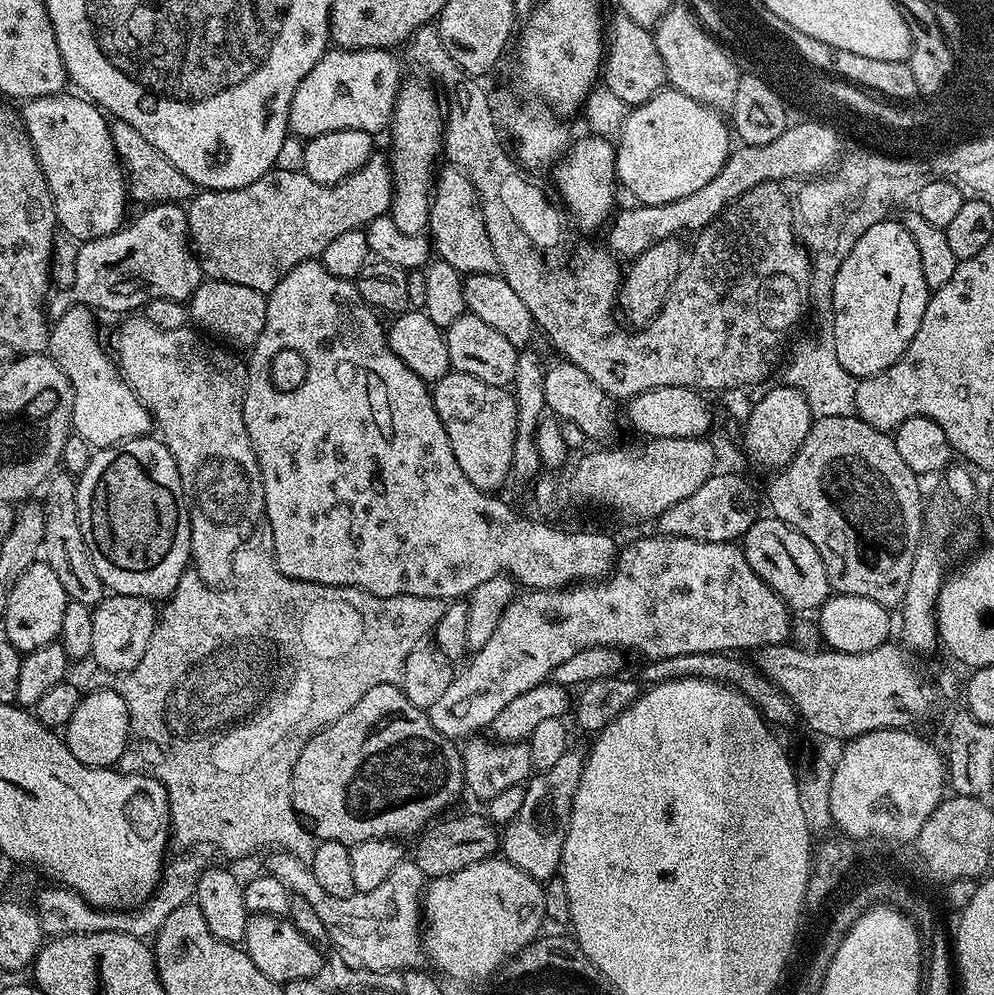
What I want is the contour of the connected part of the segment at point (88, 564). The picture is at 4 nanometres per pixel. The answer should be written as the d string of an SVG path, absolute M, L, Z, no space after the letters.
M57 470L48 477L42 488L42 503L46 530L42 534L40 556L43 563L58 574L62 581L62 590L66 590L69 600L77 600L89 606L95 606L104 599L106 589L100 580L98 570L94 570L94 562L88 556L88 547L78 522L78 506L76 505L77 477L69 472Z

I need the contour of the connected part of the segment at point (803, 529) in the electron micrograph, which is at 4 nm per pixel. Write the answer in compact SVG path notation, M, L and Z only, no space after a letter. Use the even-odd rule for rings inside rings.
M855 414L835 416L834 418L816 418L813 419L810 430L806 434L806 442L802 442L802 446L798 446L798 454L794 454L792 461L785 464L773 476L776 477L768 484L768 504L772 507L769 508L771 515L775 516L777 520L786 522L794 530L798 530L798 534L810 538L810 542L814 542L814 550L818 550L818 554L826 566L829 589L842 596L870 598L870 602L878 602L883 608L889 610L899 609L902 598L906 594L906 582L910 582L910 569L914 567L914 554L920 545L926 504L920 501L921 477L917 476L914 470L910 470L910 466L906 466L906 461L899 456L895 439L889 433L879 432L878 429L870 426Z

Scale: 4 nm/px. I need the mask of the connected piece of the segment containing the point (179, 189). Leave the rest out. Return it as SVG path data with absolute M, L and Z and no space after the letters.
M113 119L110 127L116 157L123 167L128 194L133 201L137 200L140 206L180 204L196 195L198 189L190 182L190 178L186 178L186 174L182 174L182 170L178 170L174 162L170 162L162 153L154 150L154 146L150 146L150 142L146 142L146 138L142 138L142 134L134 130L134 126Z

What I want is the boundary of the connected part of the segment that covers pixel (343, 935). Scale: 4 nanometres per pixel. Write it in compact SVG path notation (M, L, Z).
M276 850L271 853L268 860L267 875L278 878L282 886L286 886L288 891L295 896L306 898L322 920L326 928L326 934L331 946L340 951L340 960L348 968L353 968L356 972L392 972L395 968L407 970L413 966L420 966L425 963L426 953L422 947L422 897L426 887L426 878L422 870L416 865L415 859L405 858L378 886L369 892L356 892L350 898L334 898L322 890L322 885L318 883L318 878L314 878L309 861L300 860L294 854L283 850Z

